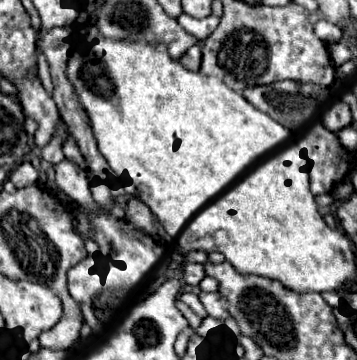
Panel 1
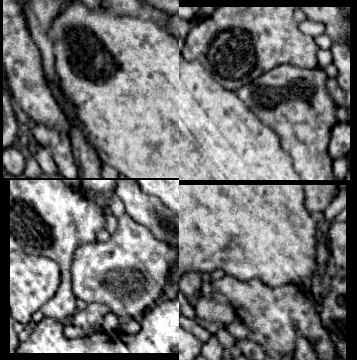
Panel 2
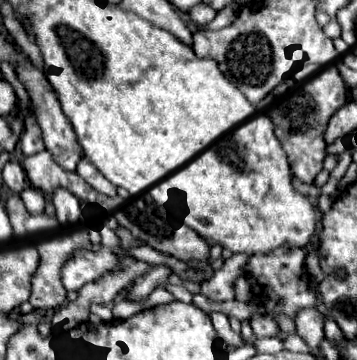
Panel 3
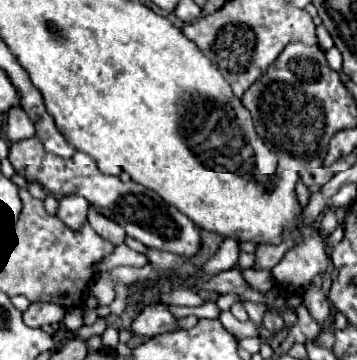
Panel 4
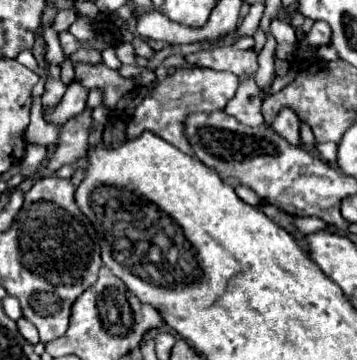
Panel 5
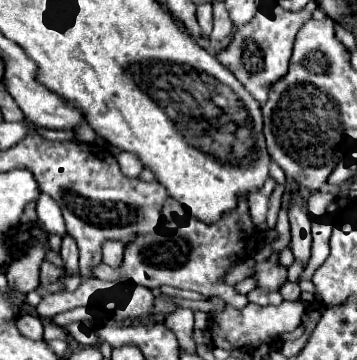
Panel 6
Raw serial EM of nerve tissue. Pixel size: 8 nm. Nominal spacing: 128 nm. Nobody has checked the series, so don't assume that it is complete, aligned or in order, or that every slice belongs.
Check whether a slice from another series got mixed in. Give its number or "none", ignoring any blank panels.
none

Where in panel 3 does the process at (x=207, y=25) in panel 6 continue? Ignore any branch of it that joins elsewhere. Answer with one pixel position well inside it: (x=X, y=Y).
(x=202, y=15)

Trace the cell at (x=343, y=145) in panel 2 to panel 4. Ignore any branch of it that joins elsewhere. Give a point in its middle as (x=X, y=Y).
(x=349, y=140)

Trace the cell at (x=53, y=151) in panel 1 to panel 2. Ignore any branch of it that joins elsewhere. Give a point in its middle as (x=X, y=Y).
(x=46, y=161)

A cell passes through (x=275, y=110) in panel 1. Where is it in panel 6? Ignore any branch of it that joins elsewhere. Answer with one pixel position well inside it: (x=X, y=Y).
(x=323, y=108)

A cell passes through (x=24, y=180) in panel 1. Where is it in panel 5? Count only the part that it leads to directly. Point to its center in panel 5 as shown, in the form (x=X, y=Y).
(x=354, y=209)

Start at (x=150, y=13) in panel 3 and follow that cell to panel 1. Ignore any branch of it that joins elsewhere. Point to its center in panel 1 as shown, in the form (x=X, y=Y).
(x=192, y=59)

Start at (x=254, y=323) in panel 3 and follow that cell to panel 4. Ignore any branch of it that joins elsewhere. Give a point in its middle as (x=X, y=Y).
(x=274, y=322)

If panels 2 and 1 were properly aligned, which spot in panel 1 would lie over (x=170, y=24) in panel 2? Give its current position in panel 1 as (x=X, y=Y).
(x=174, y=34)

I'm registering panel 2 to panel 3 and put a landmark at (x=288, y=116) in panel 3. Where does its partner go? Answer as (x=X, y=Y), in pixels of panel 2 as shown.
(x=288, y=138)

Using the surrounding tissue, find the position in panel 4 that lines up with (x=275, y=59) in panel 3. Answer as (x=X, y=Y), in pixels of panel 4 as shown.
(x=257, y=47)

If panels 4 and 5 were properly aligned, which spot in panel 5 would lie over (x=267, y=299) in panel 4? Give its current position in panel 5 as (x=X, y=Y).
(x=96, y=65)

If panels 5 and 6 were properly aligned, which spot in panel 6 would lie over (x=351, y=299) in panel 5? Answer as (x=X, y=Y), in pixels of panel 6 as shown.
(x=11, y=54)

